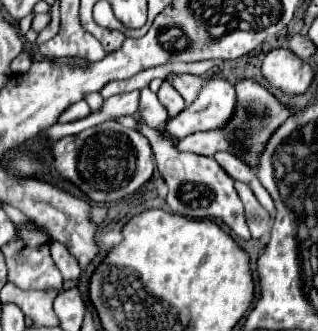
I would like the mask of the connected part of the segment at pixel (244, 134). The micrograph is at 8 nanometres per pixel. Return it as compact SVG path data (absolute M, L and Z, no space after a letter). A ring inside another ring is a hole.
M244 79L234 85L238 93L238 105L236 105L236 119L228 123L228 127L222 127L220 131L204 131L204 133L192 133L176 143L178 151L188 151L188 153L198 153L204 157L212 157L218 151L228 151L248 165L256 167L256 155L260 155L260 147L264 147L264 141L284 119L290 117L290 111L276 101L272 93L268 93L264 87L254 83L252 79Z

